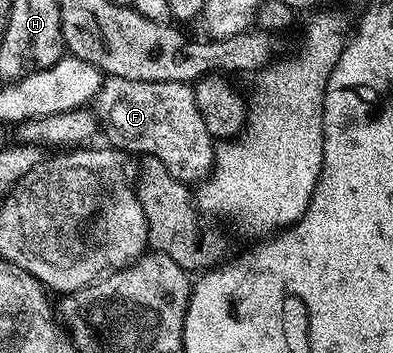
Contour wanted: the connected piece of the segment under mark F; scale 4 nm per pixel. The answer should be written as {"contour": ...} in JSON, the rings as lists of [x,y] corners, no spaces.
{"contour":[[[111,75],[103,78],[102,88],[96,96],[96,114],[104,124],[104,135],[117,150],[133,153],[139,157],[151,155],[156,161],[164,161],[164,169],[172,173],[187,185],[201,184],[213,172],[216,141],[208,133],[208,125],[204,125],[204,117],[200,117],[200,109],[196,109],[196,97],[193,86],[189,83],[153,83],[152,81],[128,81],[124,77]]]}

